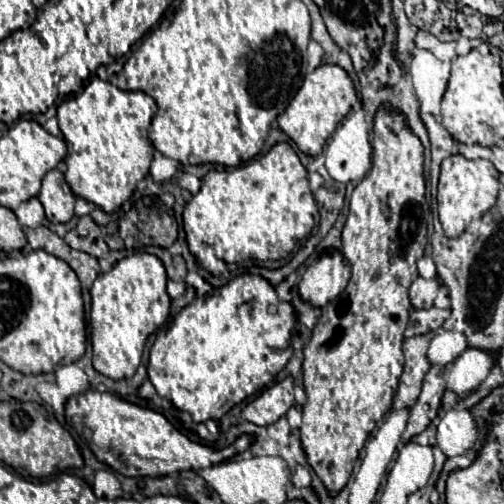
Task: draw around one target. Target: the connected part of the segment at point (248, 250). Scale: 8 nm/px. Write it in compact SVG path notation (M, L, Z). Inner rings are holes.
M277 143L265 155L249 161L239 169L211 169L203 177L199 193L187 203L183 211L183 223L191 253L207 271L211 271L213 275L221 275L231 263L243 263L247 259L277 261L289 257L295 247L311 233L315 225L313 211L317 211L317 203L307 183L307 169L301 165L297 153L289 143Z

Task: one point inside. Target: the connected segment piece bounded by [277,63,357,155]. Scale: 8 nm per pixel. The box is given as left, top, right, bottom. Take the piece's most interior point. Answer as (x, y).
(327, 94)

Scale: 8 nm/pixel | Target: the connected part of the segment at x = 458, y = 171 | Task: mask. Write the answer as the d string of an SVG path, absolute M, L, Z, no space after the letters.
M451 155L441 163L439 177L439 219L447 237L459 237L473 219L479 219L487 213L495 201L499 191L499 171L487 159L465 159L463 155Z

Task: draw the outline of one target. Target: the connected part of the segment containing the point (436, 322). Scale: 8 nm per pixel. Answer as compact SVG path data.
M413 309L409 315L409 323L405 329L405 337L413 337L413 335L423 335L429 331L435 331L443 325L443 321L451 315L449 309Z

